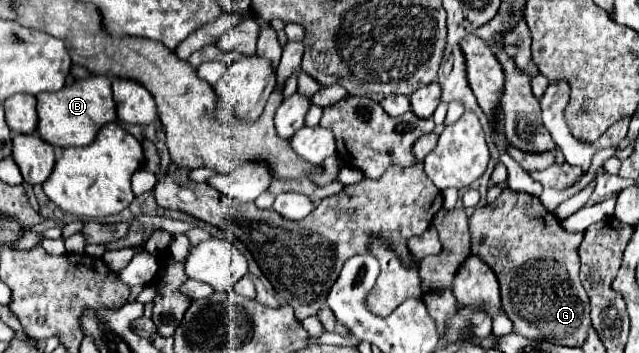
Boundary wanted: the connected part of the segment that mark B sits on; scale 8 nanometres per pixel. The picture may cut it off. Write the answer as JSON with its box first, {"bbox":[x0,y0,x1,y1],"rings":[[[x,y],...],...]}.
{"bbox":[36,75,116,147],"rings":[[[90,75],[64,85],[56,93],[40,93],[38,99],[38,129],[36,133],[50,145],[72,147],[90,145],[98,129],[110,121],[116,121],[116,103],[112,97],[112,81],[108,75]]]}

